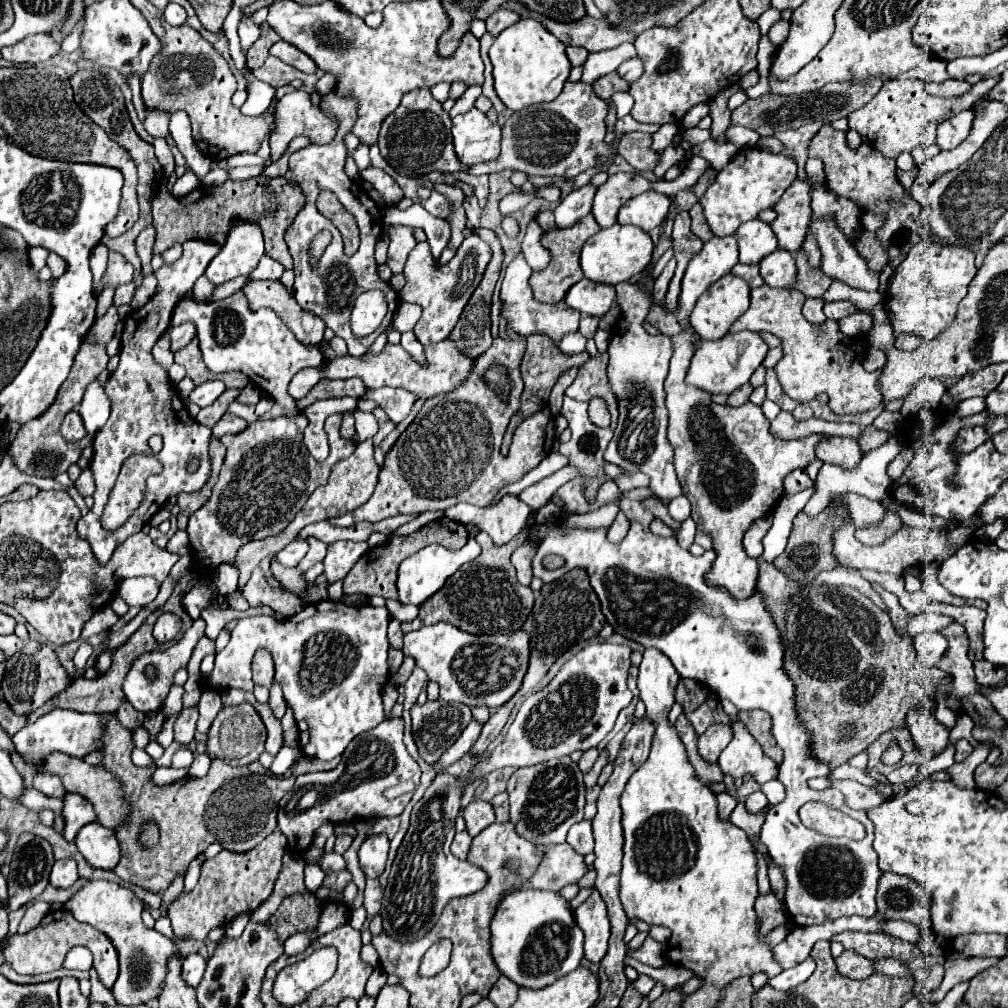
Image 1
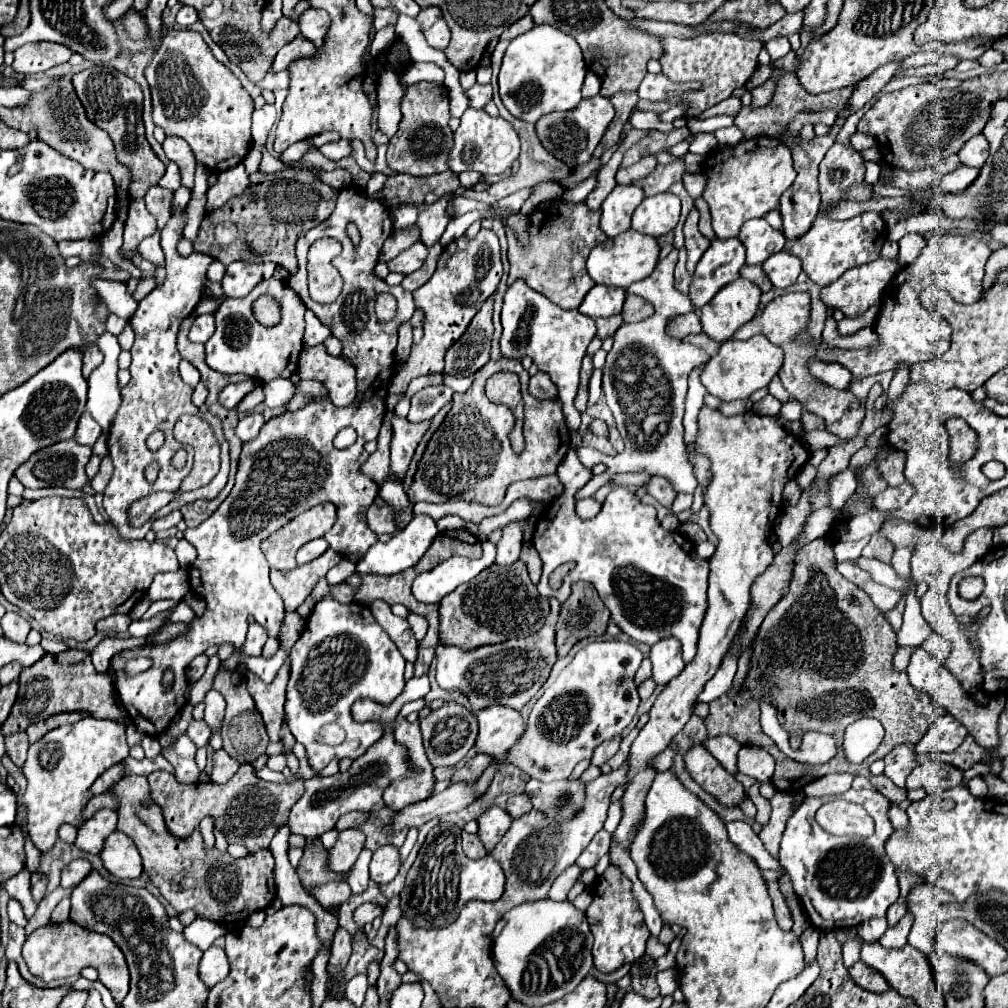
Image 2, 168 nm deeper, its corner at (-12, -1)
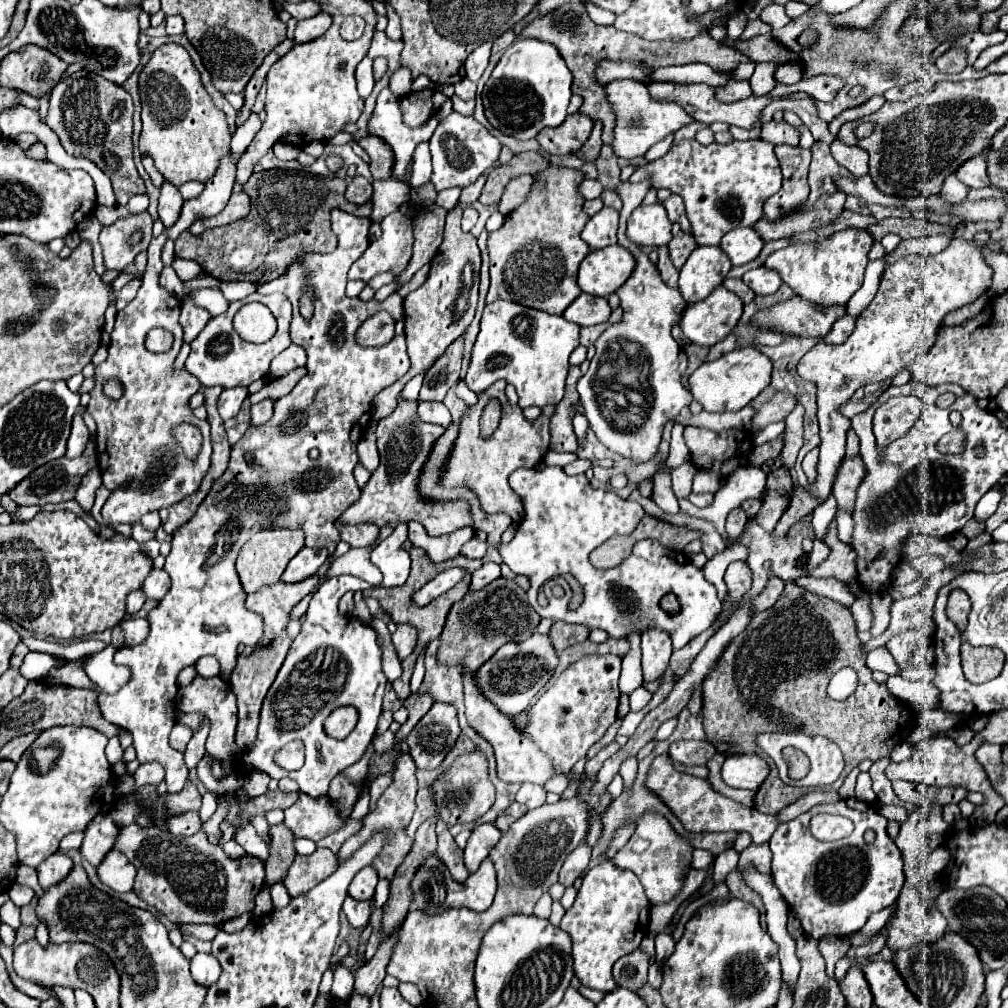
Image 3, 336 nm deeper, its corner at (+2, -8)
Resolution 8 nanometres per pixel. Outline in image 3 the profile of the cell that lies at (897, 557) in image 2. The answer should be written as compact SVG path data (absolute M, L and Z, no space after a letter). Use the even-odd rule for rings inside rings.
M886 646L870 650L868 658L866 658L866 664L868 664L870 670L880 670L880 672L886 672L886 674L896 674L896 666L892 666L892 656L890 656Z

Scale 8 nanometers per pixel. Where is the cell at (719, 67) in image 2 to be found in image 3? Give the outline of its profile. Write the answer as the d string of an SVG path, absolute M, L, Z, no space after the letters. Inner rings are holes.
M728 78L724 86L714 88L714 94L716 94L716 98L722 100L722 102L738 102L738 100L744 100L744 98L752 96L752 90L750 90L748 80Z

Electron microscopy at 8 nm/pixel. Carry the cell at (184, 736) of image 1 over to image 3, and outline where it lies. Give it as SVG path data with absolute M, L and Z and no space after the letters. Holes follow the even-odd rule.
M174 724L172 734L170 734L170 746L180 750L180 752L184 752L184 748L186 748L190 738L192 738L192 730L190 728L186 728L182 724Z

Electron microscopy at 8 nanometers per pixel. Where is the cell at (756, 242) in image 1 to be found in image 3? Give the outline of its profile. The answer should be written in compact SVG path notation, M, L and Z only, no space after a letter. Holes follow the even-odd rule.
M734 228L722 238L720 246L726 250L734 266L744 266L758 258L764 240L756 234L754 228Z

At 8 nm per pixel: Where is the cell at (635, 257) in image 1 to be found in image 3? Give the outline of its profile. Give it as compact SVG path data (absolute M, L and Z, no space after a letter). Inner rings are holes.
M620 244L592 250L580 264L578 286L592 296L610 296L630 278L634 266L634 254Z

